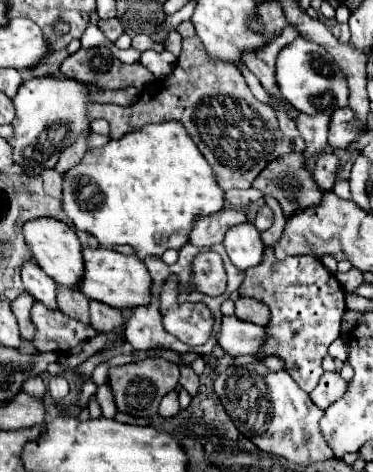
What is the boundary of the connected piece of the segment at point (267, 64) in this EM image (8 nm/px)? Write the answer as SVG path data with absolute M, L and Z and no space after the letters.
M285 27L285 29L267 45L267 49L261 49L259 53L247 53L247 57L245 57L247 67L251 69L251 73L255 73L255 75L259 77L263 89L265 89L269 95L277 97L277 99L279 99L285 107L289 107L289 109L293 109L291 103L279 93L279 87L277 87L277 79L275 79L275 61L277 61L279 51L281 51L283 47L287 47L295 37L297 37L295 29Z

